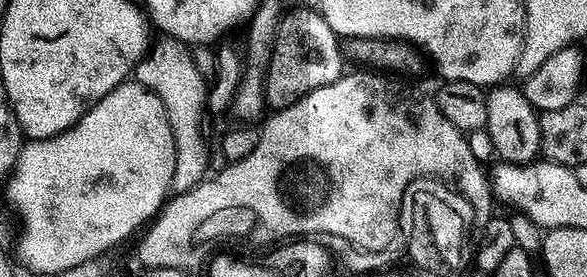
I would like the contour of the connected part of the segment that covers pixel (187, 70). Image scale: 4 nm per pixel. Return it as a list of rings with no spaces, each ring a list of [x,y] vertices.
[[[162,36],[160,40],[154,40],[148,46],[145,56],[137,64],[135,81],[154,93],[159,103],[163,103],[163,111],[167,111],[167,123],[171,123],[171,135],[175,139],[175,175],[172,192],[186,193],[206,180],[210,172],[211,155],[205,151],[205,141],[201,135],[201,119],[207,111],[207,81],[201,78],[196,63],[189,57],[190,50],[184,43],[166,36]]]

